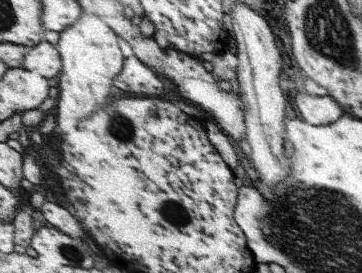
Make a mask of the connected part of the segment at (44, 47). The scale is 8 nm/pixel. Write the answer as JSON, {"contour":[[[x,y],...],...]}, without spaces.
{"contour":[[[43,41],[31,48],[25,56],[23,66],[26,70],[38,73],[46,78],[59,76],[63,71],[63,60],[56,45]]]}

